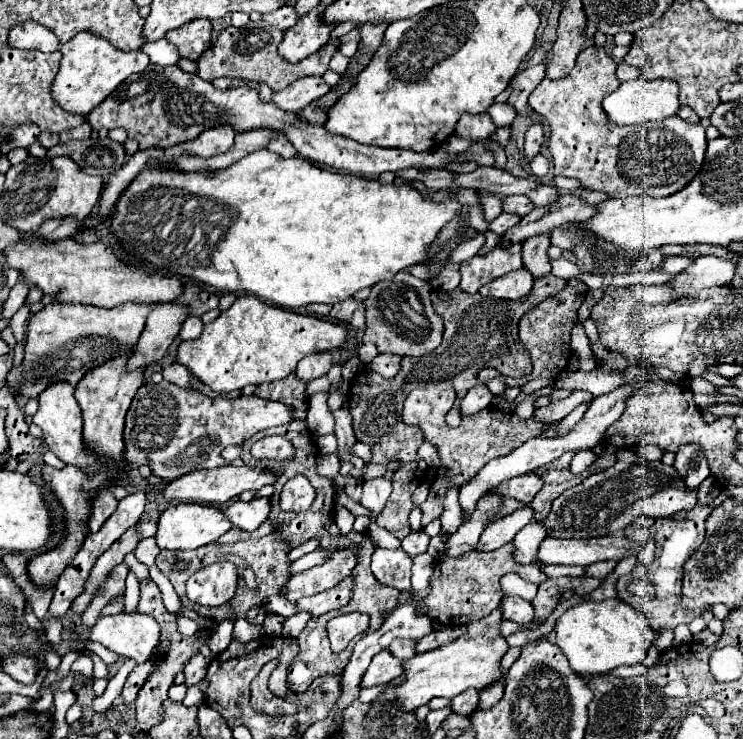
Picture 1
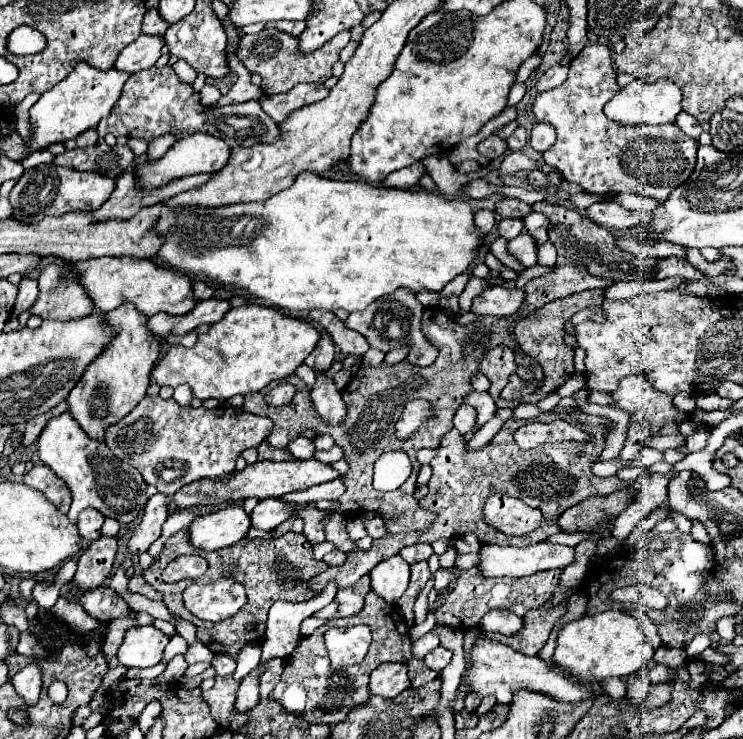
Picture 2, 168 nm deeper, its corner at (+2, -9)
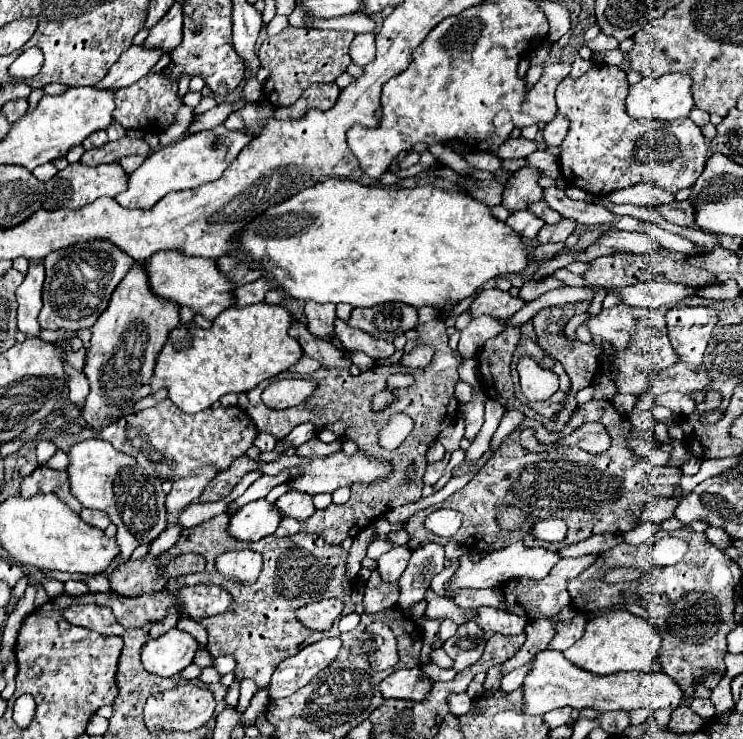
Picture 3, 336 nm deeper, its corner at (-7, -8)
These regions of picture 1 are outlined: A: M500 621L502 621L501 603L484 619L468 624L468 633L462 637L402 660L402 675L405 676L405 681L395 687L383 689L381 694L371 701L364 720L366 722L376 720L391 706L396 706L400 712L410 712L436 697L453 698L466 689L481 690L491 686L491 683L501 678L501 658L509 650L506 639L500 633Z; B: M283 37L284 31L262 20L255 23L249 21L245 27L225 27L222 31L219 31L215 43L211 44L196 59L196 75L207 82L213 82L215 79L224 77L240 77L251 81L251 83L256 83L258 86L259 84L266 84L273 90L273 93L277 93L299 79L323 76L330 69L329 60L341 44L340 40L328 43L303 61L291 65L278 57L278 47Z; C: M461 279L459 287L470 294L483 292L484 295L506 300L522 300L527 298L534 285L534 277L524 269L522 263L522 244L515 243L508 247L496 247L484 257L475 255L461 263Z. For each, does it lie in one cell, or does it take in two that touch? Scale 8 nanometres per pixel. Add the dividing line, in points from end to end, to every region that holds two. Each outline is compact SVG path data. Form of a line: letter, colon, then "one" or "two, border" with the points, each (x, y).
A: one
B: one
C: two, border (522, 266), (494, 278), (482, 291)

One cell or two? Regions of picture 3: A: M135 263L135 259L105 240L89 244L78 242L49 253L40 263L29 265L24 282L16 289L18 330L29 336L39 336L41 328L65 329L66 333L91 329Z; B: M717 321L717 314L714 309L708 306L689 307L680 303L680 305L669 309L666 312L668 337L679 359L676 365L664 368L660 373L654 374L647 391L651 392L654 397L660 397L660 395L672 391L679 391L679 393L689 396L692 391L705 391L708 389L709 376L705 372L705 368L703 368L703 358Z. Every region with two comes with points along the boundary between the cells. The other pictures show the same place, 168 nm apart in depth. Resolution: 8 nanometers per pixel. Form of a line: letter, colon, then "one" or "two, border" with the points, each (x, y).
A: two, border (41, 261), (44, 280), (40, 292), (42, 304), (37, 315), (40, 328)
B: one

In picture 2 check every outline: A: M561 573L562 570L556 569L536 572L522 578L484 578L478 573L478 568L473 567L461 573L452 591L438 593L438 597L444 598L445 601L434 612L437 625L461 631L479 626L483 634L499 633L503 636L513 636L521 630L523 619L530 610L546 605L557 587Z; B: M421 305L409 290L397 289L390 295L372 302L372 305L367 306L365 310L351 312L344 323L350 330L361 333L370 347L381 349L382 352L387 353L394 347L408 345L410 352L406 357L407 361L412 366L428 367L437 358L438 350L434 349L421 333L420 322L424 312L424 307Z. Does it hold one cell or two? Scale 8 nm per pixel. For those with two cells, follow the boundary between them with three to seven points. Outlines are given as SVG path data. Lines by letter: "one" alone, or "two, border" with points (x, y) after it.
A: two, border (522, 619), (508, 609), (492, 609), (479, 621), (478, 625)
B: one

